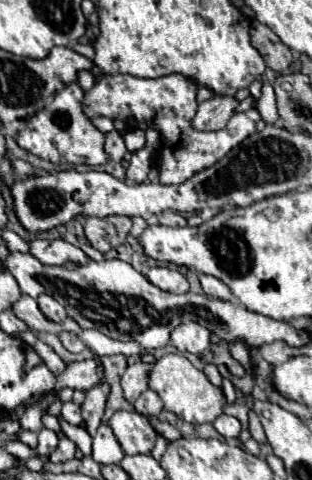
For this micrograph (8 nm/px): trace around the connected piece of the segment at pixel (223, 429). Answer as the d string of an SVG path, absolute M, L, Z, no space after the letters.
M221 413L221 415L215 419L213 427L215 427L225 439L229 439L229 437L239 437L239 431L241 431L239 419L237 419L237 417L231 417L231 415L225 415L225 413Z

